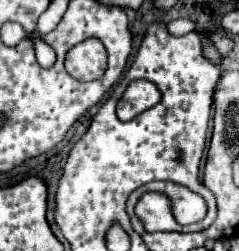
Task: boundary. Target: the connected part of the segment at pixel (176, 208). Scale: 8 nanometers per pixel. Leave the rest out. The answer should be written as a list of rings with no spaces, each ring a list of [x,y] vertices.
[[[153,181],[153,183],[147,183],[139,189],[135,189],[129,196],[126,203],[126,212],[128,213],[131,224],[136,232],[138,232],[138,217],[134,214],[135,205],[139,201],[139,197],[143,193],[149,193],[149,191],[157,191],[157,193],[165,193],[171,201],[171,211],[177,219],[179,225],[189,225],[189,223],[197,223],[205,217],[207,213],[207,205],[203,201],[201,195],[189,191],[187,187],[183,185],[177,185],[177,183],[171,183],[171,181]]]

